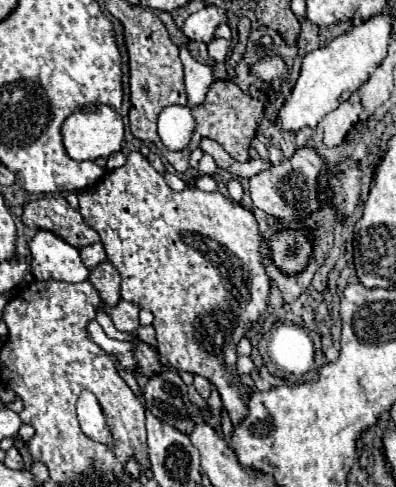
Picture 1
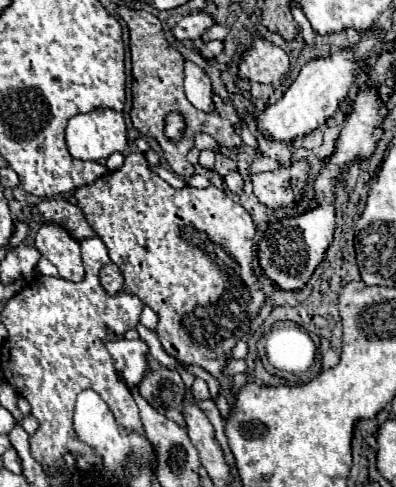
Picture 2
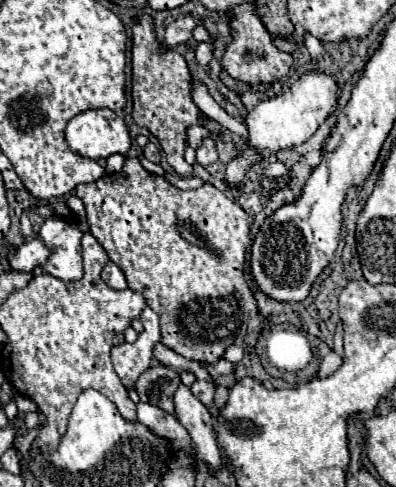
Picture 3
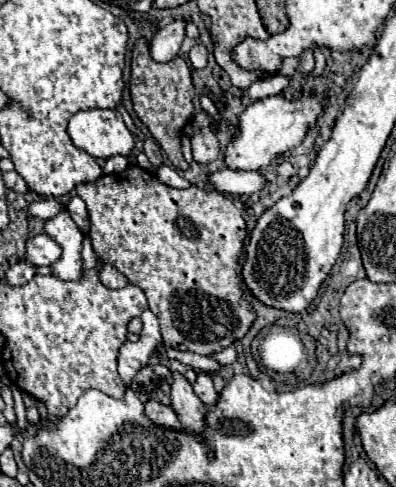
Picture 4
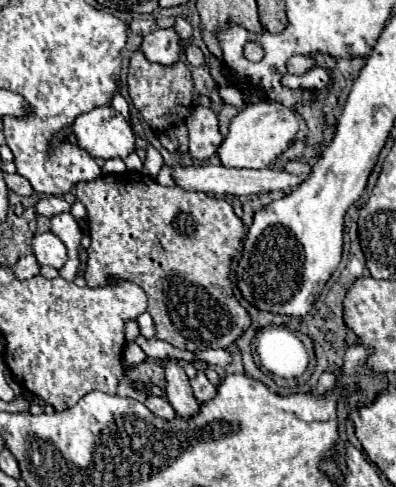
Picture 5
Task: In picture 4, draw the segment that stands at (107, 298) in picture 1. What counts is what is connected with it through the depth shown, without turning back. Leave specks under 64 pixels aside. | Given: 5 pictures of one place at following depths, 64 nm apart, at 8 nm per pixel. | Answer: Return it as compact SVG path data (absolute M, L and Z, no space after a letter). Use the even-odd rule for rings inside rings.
M104 266L104 270L100 272L100 280L102 280L102 284L108 286L108 288L124 288L124 286L128 284L126 276L120 274L120 272L118 272L116 268L112 268L112 266Z

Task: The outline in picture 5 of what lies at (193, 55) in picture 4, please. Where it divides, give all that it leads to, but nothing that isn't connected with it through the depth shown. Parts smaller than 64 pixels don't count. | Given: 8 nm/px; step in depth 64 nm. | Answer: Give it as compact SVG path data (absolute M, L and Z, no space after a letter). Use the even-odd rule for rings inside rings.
M190 44L190 46L186 48L186 58L188 58L188 62L190 62L192 66L202 66L202 64L204 64L204 54L202 54L202 50L200 50L198 46L194 46L194 44Z

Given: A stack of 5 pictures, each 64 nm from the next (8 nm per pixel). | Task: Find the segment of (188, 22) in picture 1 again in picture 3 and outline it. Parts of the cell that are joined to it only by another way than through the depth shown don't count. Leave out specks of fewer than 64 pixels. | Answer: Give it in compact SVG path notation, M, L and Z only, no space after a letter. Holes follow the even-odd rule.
M184 16L184 18L180 18L180 20L174 20L170 26L166 26L162 50L172 50L172 48L176 48L178 44L190 40L194 26L196 26L196 20L194 20L192 16Z

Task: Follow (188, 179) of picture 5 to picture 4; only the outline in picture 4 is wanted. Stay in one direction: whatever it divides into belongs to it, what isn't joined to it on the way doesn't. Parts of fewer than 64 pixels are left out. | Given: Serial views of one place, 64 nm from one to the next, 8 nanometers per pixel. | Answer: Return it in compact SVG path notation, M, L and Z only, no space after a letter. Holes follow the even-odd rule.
M230 168L208 172L206 182L210 182L214 190L232 196L234 194L250 196L264 190L268 184L268 180L260 170L230 170Z

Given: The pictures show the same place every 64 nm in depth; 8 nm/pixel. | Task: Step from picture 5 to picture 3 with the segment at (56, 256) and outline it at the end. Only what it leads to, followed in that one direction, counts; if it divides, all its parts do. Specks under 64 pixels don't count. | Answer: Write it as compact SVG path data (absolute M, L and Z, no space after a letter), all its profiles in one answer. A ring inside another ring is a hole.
M32 238L32 240L26 240L10 256L10 266L16 270L34 270L36 266L44 266L50 256L52 256L52 248L44 244L42 238Z

